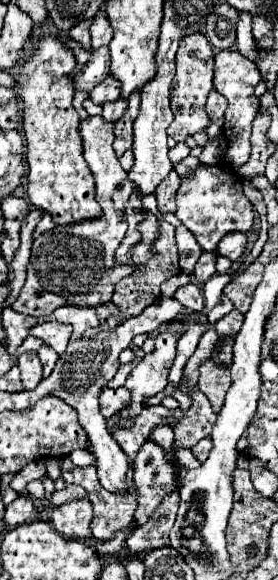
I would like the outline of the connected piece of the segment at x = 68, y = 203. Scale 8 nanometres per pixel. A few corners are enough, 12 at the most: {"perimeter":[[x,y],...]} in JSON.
{"perimeter":[[33,41],[17,75],[27,197],[55,225],[101,217],[73,109],[77,61]]}

